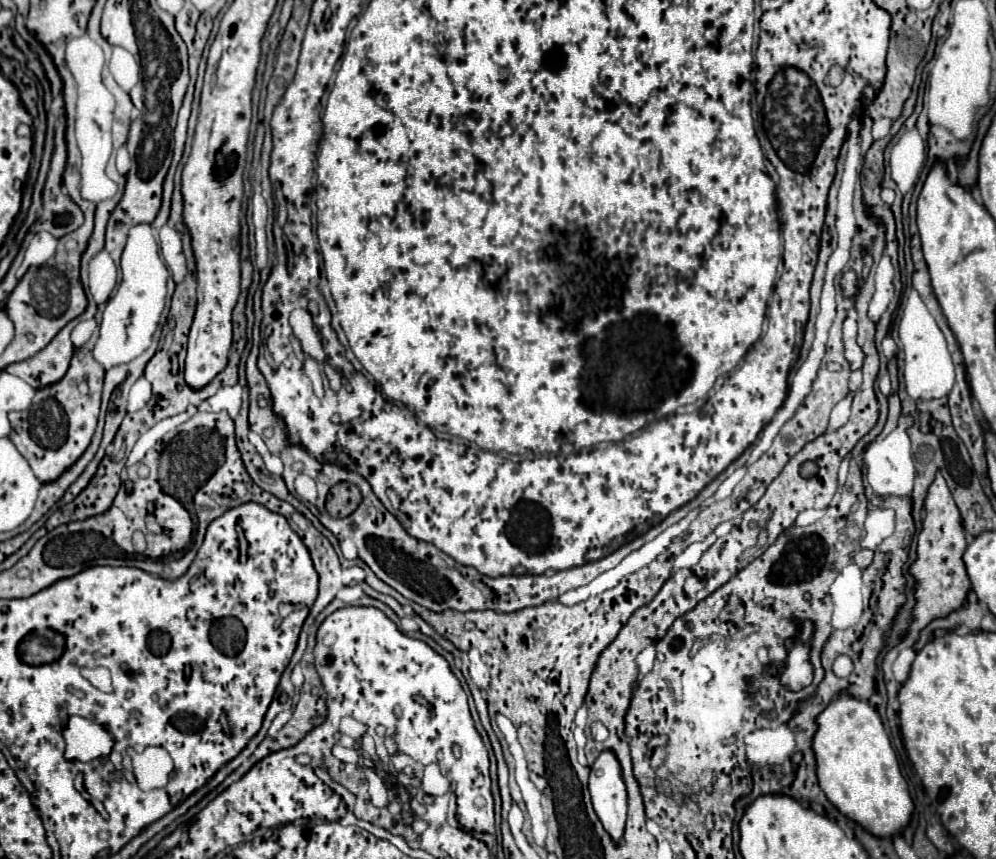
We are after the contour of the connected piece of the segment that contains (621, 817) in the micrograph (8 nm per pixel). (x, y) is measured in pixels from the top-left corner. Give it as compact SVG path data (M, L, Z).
M603 751L591 765L589 793L599 821L613 843L619 843L627 817L627 791L621 779L619 761L611 751Z

